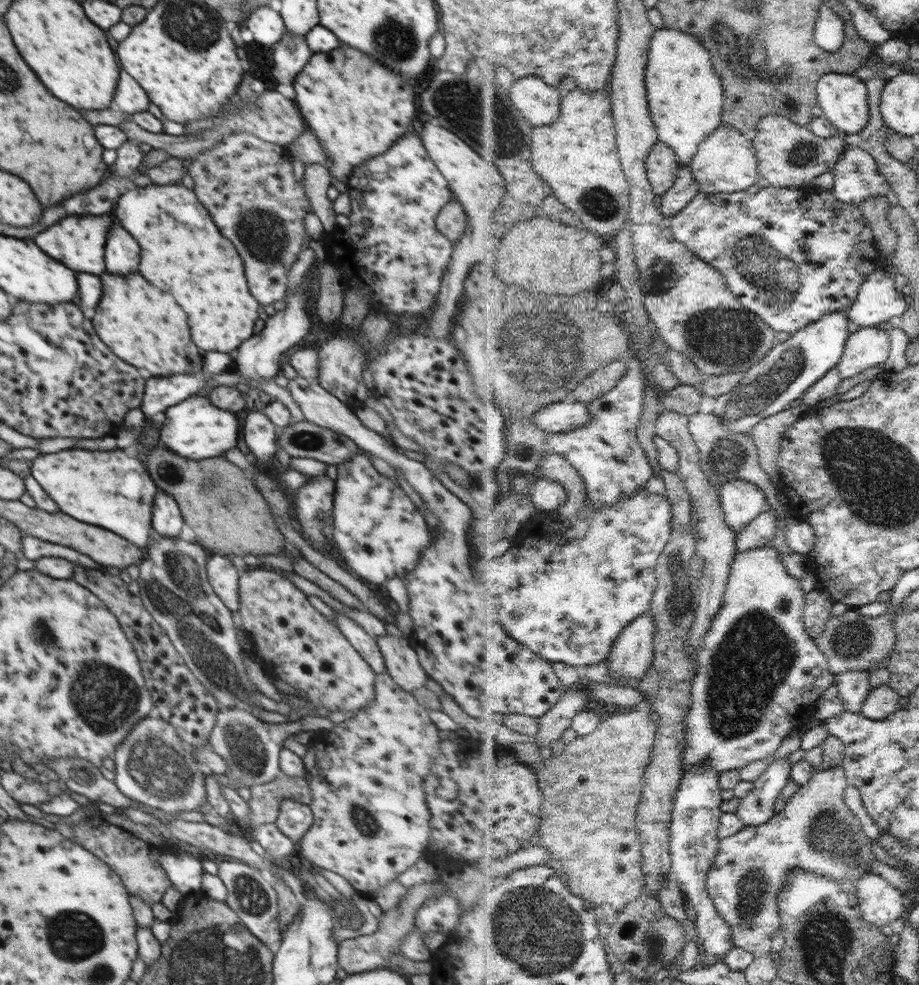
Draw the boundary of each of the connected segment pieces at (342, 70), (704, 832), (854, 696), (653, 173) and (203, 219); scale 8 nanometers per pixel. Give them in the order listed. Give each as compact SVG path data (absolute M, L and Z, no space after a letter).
M350 46L314 54L293 80L293 87L298 110L331 160L323 165L332 178L344 183L353 169L386 152L406 134L416 112L412 86L400 74Z
M700 765L685 773L675 805L671 847L673 850L673 872L676 879L690 898L697 912L700 933L700 956L696 967L711 967L725 961L728 952L735 947L735 934L731 926L720 914L716 901L708 890L708 877L714 861L720 854L722 839L720 836L722 810L721 774Z
M847 670L842 673L839 682L841 700L846 704L846 711L852 714L864 714L866 702L874 688L870 685L869 670Z
M660 142L650 154L647 165L649 166L649 177L653 183L653 189L658 196L664 196L674 188L682 164L673 147Z
M182 182L169 185L146 185L138 190L130 190L120 196L116 202L116 218L118 222L138 240L142 248L140 274L162 292L168 292L176 298L176 302L188 314L188 324L192 328L192 340L202 350L214 352L232 352L244 340L248 340L254 332L254 322L258 320L260 304L250 294L244 278L244 264L228 238L224 238L214 226L208 210L198 202L193 189Z

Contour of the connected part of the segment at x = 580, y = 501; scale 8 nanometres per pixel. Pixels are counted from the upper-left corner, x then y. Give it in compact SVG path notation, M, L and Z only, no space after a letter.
M550 452L541 462L534 475L535 480L551 478L561 482L568 489L568 502L557 510L558 513L570 518L580 514L582 507L589 500L589 490L585 478L572 462L561 454Z

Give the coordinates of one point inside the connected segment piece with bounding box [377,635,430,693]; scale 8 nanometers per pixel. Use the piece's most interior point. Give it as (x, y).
(401, 660)

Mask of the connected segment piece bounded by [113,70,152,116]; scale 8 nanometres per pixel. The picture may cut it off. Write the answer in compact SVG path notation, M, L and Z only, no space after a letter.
M122 70L118 80L118 90L114 92L113 107L132 116L147 111L151 103L146 92L138 86L138 82Z

